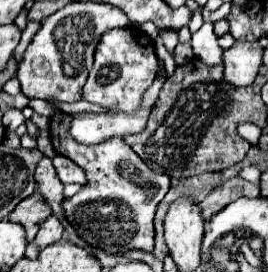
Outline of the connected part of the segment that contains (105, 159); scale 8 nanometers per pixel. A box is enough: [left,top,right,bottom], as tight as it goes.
[49,111,169,253]

